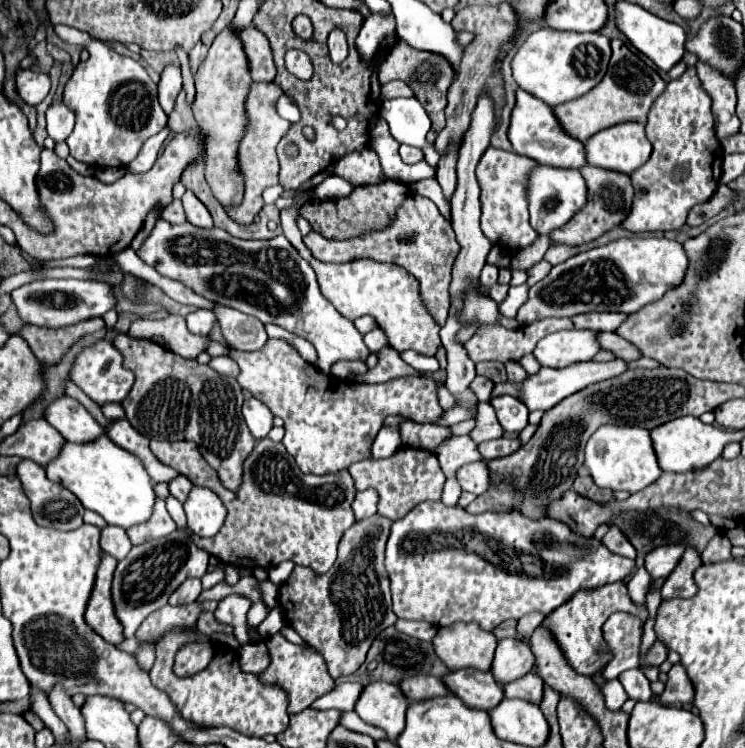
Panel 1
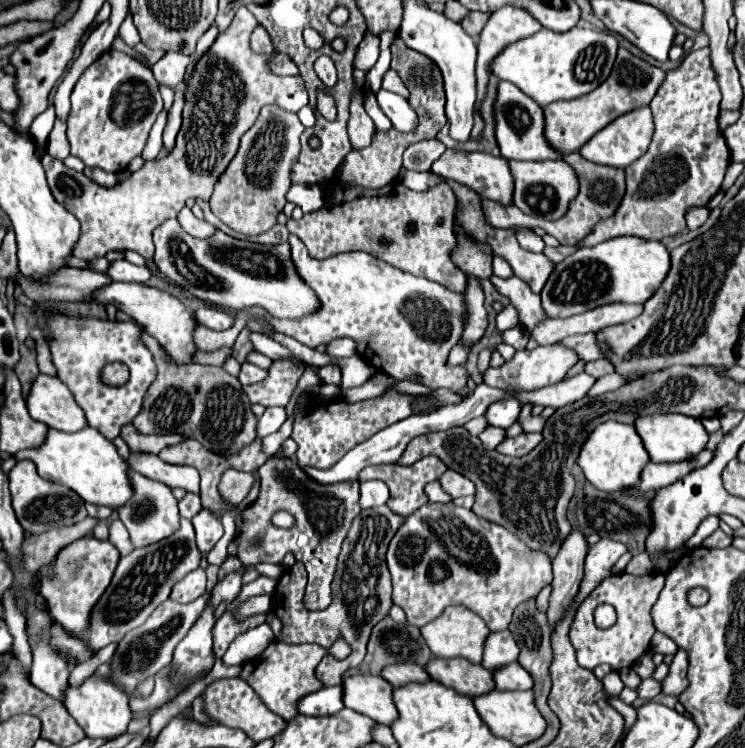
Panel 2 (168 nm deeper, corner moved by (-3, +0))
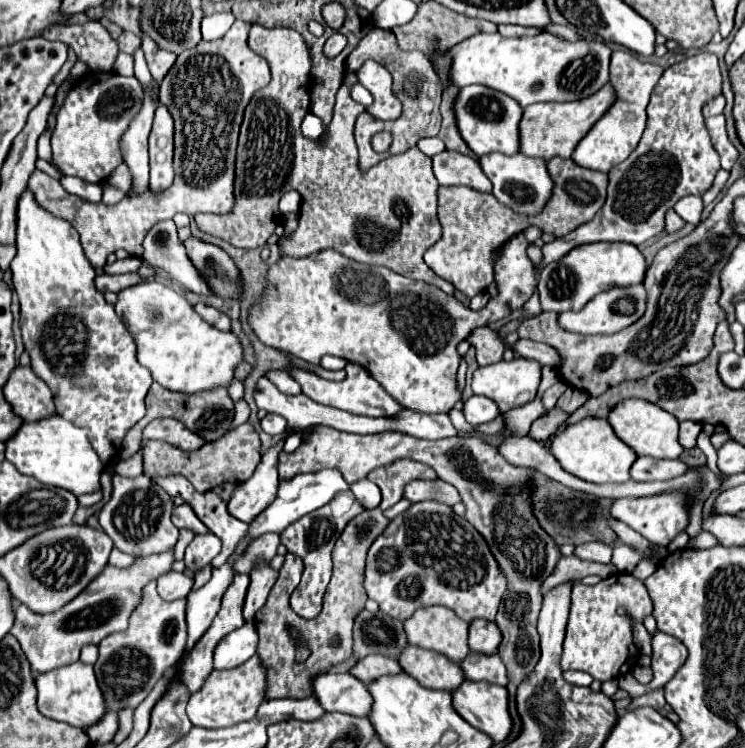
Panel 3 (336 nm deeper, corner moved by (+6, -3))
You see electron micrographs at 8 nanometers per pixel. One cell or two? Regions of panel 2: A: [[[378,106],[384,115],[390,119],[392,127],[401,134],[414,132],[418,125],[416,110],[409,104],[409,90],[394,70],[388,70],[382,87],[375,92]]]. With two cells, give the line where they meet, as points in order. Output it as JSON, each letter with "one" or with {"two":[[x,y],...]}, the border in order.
{"A":{"two":[[380,87],[384,87],[406,98]]}}

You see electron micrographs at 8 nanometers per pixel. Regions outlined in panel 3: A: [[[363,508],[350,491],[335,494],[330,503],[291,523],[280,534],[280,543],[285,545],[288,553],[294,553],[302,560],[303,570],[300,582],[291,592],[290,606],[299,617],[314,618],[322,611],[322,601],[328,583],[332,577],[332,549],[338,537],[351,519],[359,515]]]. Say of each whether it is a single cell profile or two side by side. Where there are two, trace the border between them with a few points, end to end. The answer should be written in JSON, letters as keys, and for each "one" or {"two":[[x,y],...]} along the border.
{"A":"one"}

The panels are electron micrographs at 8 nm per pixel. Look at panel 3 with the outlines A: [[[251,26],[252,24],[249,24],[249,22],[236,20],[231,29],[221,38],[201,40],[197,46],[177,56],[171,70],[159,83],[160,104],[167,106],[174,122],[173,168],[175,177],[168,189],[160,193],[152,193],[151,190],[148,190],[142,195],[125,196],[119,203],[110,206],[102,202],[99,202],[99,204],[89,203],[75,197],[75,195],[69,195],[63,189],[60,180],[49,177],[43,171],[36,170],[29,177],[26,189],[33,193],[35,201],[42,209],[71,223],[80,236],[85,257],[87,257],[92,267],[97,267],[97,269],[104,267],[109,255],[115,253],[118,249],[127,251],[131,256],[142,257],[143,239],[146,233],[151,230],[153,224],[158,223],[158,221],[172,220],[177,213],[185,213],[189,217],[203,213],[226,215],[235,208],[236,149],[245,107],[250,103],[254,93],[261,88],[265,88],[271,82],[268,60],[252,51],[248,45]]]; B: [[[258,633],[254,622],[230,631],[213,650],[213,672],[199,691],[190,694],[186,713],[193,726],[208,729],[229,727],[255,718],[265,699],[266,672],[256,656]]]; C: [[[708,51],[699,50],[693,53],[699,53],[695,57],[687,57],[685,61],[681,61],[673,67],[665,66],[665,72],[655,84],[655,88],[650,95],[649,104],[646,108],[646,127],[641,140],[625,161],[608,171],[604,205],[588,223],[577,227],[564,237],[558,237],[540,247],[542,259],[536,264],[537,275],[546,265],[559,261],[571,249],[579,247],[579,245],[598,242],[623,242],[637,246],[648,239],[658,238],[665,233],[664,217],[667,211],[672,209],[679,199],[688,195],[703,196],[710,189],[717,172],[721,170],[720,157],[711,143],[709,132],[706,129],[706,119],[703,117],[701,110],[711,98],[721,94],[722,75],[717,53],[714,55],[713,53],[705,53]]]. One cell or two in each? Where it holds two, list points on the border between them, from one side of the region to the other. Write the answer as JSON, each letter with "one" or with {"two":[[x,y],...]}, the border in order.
{"A":"one","B":{"two":[[255,656],[251,656],[235,668],[214,670]]},"C":"one"}

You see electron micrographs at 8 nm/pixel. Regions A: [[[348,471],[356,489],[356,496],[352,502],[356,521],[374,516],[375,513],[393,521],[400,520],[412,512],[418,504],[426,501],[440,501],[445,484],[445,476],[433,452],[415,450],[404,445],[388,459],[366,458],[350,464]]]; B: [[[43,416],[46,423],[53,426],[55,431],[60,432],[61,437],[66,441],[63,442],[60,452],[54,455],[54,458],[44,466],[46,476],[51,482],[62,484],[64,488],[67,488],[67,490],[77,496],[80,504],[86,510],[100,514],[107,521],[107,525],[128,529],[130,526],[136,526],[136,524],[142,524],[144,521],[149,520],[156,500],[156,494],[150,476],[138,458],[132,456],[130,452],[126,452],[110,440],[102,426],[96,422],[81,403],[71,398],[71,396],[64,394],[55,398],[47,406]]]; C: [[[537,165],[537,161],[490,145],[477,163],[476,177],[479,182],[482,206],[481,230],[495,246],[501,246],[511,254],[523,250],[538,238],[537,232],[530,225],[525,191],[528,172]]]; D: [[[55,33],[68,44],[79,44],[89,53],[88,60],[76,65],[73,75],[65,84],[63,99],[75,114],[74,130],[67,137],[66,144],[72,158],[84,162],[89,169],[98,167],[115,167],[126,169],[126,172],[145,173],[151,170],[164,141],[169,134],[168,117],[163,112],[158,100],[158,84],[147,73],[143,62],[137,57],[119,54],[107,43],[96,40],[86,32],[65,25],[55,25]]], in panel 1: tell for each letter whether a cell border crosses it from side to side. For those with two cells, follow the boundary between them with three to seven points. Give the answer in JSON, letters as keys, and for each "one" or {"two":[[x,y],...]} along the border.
{"A":{"two":[[356,491],[372,487],[378,496],[378,512]]},"B":{"two":[[106,434],[103,433],[88,441],[66,441]]},"C":"one","D":{"two":[[161,130],[149,137],[140,146],[137,155],[124,167]]}}

